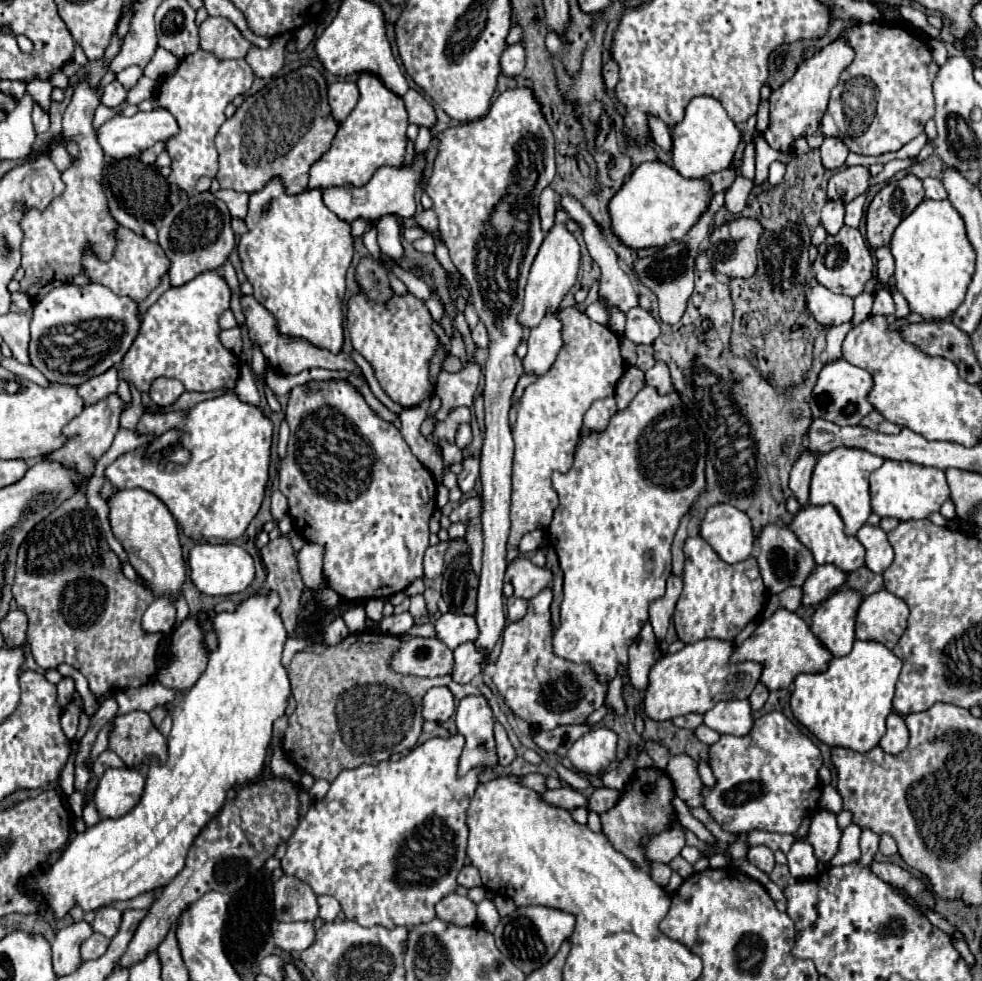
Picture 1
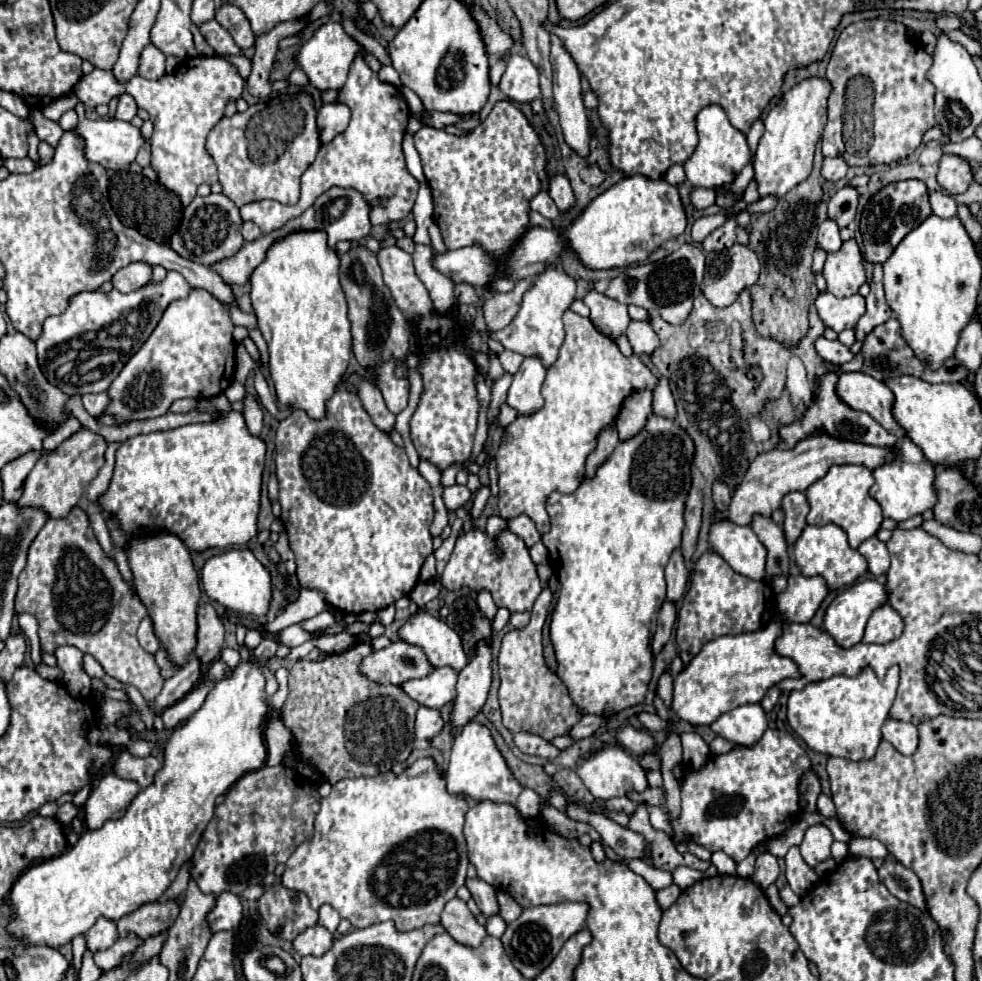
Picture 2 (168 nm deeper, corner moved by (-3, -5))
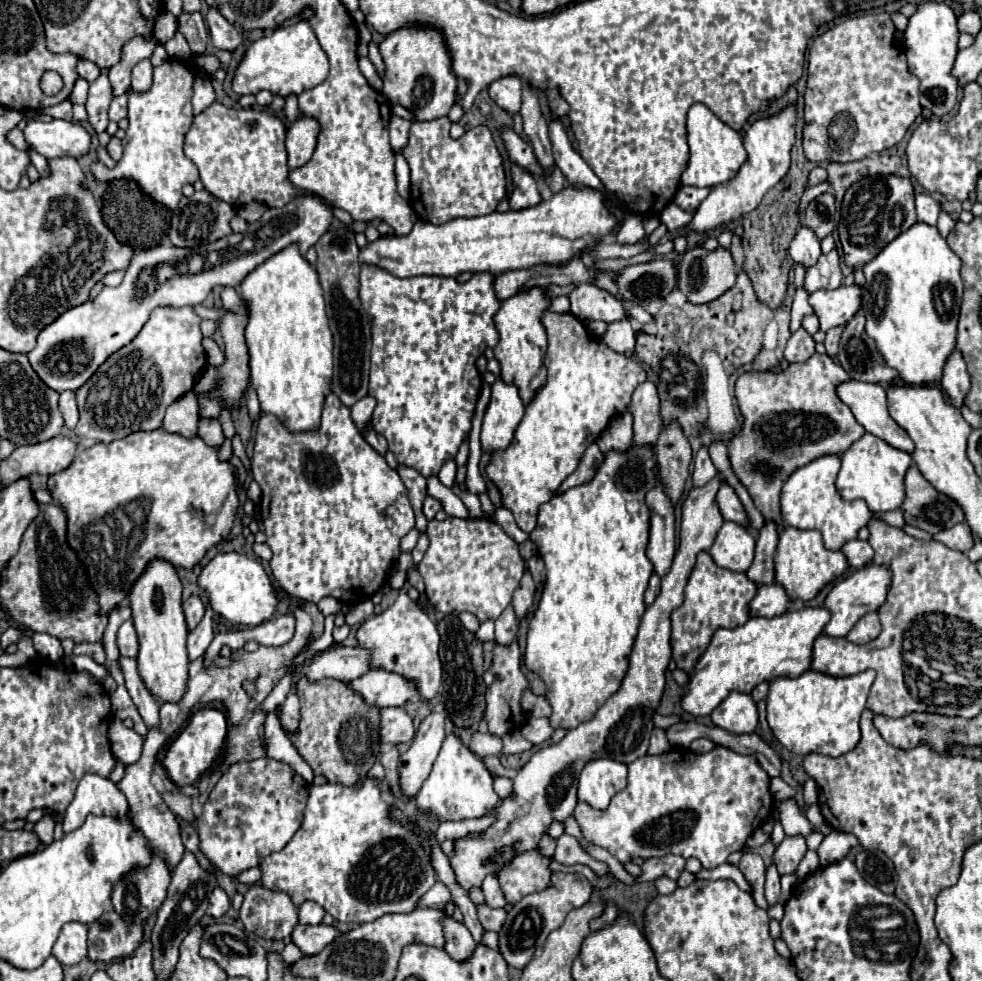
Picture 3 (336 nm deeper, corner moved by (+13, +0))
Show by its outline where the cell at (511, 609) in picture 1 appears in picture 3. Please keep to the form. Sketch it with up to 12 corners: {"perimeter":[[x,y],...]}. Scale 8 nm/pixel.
{"perimeter":[[508,605],[496,623],[496,643],[510,645],[518,633],[514,607]]}

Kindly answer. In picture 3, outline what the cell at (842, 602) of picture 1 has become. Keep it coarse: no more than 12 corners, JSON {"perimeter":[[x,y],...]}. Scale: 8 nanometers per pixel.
{"perimeter":[[870,563],[836,583],[824,633],[846,637],[878,611],[890,589],[888,565]]}

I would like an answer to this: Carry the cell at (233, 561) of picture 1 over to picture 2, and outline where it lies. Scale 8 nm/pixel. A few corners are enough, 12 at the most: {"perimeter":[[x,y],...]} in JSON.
{"perimeter":[[250,550],[206,560],[208,598],[234,612],[268,612],[270,574]]}

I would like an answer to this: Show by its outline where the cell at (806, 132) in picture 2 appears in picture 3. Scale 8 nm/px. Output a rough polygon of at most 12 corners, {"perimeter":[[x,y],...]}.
{"perimeter":[[796,107],[756,121],[748,161],[700,203],[684,233],[754,211],[790,169]]}

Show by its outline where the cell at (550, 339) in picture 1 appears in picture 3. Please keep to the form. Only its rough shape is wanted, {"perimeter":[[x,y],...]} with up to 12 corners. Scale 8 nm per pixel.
{"perimeter":[[498,379],[484,415],[482,451],[504,451],[522,417],[516,387]]}

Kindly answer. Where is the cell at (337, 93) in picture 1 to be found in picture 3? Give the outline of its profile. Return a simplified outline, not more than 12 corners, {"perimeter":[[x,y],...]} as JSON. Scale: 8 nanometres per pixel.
{"perimeter":[[300,117],[288,125],[288,169],[306,165],[320,125]]}

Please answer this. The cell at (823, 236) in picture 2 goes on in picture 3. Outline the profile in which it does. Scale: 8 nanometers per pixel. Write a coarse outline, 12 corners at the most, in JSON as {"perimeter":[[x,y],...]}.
{"perimeter":[[800,227],[790,257],[808,269],[822,255],[820,241]]}

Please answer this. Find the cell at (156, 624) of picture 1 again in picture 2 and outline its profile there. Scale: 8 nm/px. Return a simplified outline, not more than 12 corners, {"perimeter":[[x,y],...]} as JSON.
{"perimeter":[[148,616],[138,628],[140,646],[150,654],[160,648]]}

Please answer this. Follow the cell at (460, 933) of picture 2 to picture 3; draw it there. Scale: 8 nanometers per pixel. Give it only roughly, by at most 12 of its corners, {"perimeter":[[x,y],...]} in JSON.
{"perimeter":[[444,917],[444,951],[466,961],[476,943],[462,923]]}

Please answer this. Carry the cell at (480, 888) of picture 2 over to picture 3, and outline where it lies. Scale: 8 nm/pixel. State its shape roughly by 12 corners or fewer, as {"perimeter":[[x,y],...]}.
{"perimeter":[[478,905],[478,919],[486,931],[500,931],[504,909]]}

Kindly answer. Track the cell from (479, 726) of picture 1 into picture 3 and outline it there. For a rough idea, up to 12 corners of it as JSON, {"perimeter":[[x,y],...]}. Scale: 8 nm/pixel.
{"perimeter":[[448,735],[418,811],[442,821],[484,817],[498,805],[492,775]]}

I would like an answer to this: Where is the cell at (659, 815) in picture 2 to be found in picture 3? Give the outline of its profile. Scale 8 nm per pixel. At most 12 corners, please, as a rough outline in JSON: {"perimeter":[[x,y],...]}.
{"perimeter":[[596,759],[578,781],[578,801],[606,809],[628,767]]}

